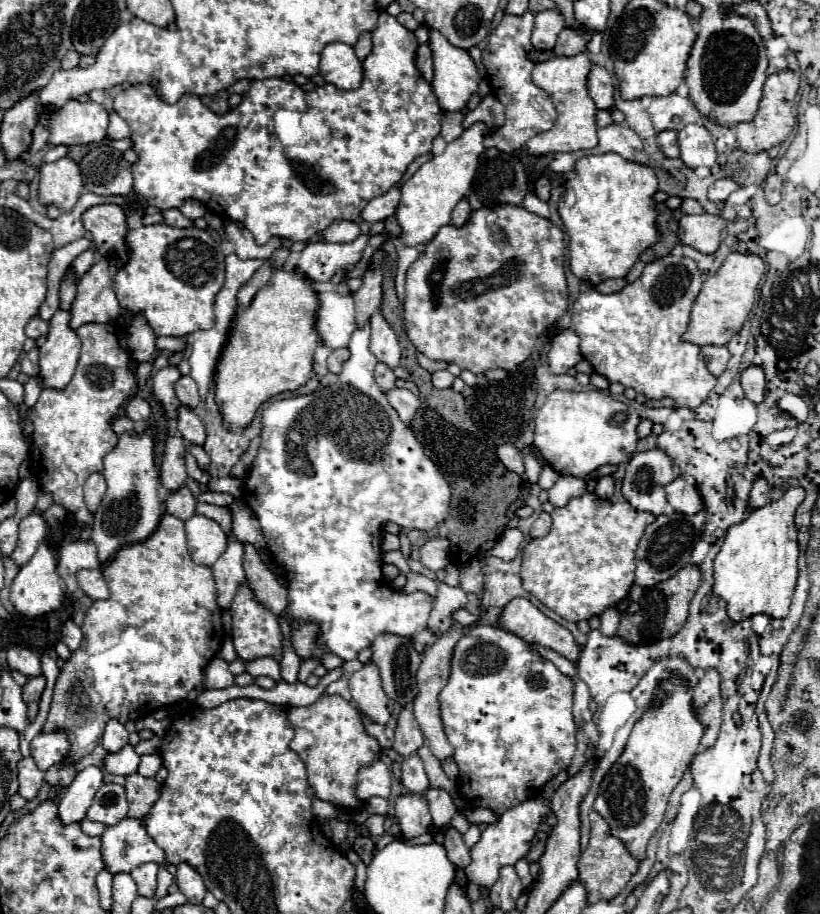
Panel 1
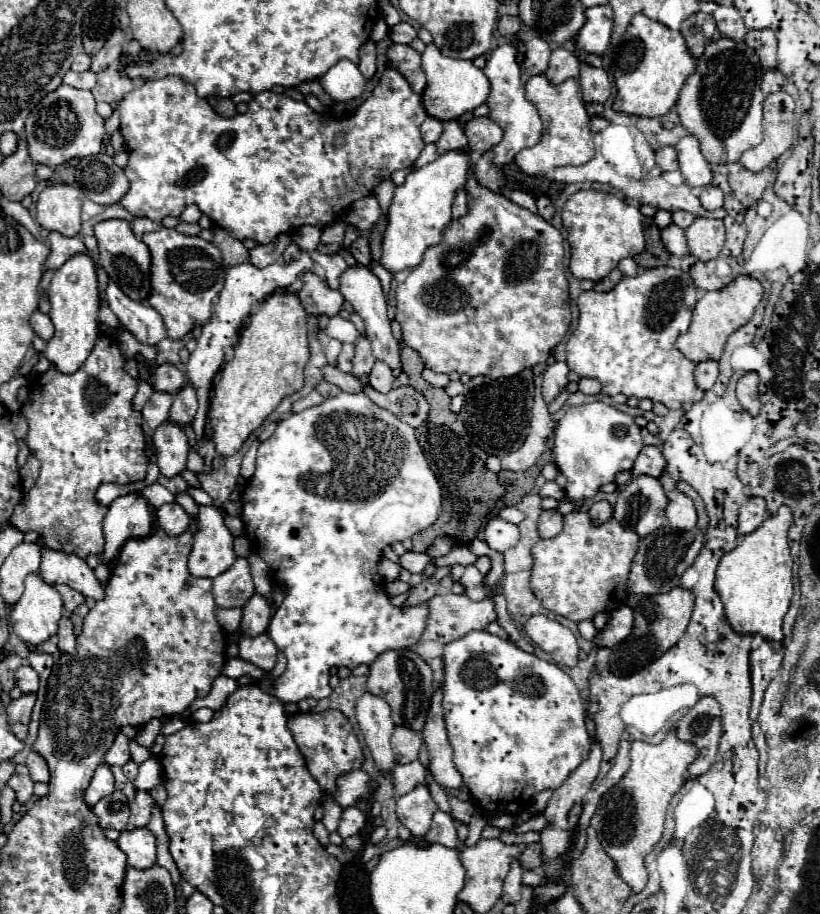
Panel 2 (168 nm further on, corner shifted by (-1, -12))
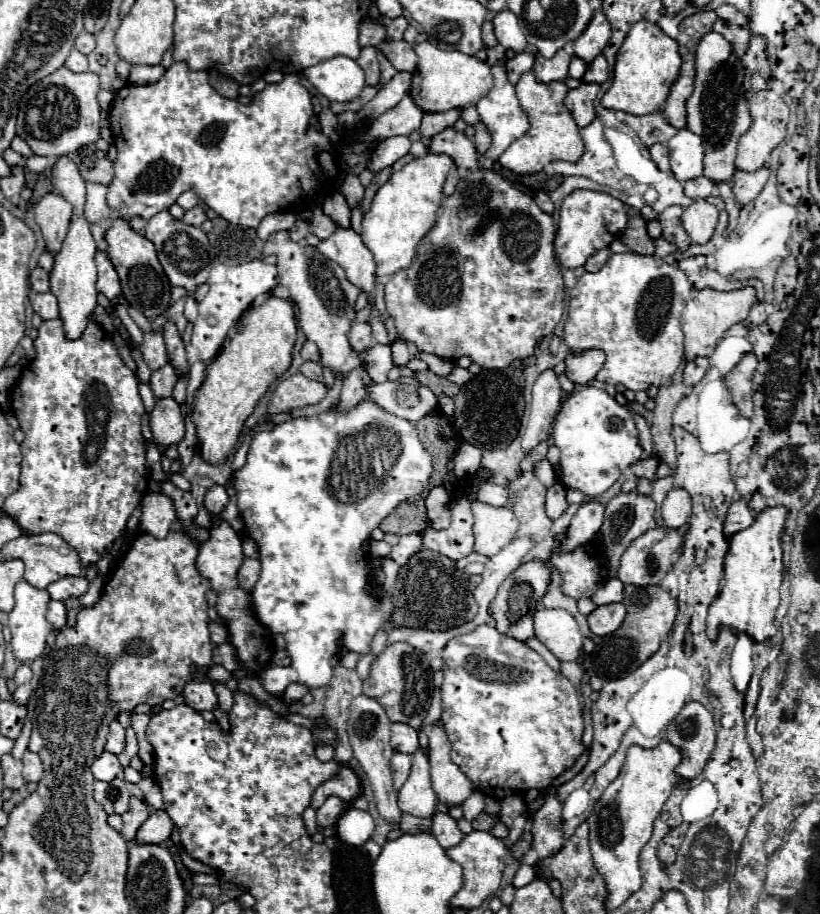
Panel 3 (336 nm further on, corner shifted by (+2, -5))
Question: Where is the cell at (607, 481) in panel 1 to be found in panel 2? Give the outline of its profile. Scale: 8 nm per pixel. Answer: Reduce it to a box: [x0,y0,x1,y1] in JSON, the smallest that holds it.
[587,500,611,526]

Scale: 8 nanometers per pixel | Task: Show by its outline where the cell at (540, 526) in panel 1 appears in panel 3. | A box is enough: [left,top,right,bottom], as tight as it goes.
[546,483,566,521]

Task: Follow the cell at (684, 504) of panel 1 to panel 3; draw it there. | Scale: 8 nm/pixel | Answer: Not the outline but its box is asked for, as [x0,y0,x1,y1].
[662,489,692,529]

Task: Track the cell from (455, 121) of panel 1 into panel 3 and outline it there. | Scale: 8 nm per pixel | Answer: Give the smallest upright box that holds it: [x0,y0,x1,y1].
[384,127,564,369]

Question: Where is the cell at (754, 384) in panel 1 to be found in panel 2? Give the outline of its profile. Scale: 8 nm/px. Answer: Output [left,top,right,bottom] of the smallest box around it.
[737,372,761,416]

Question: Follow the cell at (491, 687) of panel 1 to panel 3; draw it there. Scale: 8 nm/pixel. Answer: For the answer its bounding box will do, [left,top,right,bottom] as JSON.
[442,625,584,801]

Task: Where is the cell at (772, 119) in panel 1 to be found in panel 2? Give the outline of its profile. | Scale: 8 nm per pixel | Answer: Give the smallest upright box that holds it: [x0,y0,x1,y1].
[739,90,797,172]

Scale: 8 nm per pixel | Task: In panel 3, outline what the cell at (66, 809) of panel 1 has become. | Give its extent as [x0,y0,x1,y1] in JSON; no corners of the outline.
[90,751,120,781]

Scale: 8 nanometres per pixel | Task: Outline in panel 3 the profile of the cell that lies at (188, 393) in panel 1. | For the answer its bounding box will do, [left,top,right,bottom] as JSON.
[142,333,168,371]

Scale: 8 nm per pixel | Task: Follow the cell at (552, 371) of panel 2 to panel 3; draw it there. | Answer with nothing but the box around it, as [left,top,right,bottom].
[522,369,562,453]

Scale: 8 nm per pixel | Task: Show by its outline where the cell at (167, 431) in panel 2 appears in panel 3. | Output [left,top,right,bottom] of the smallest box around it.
[150,399,184,445]

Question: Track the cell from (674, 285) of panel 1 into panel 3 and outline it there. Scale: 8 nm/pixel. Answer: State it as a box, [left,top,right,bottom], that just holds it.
[564,253,692,391]

